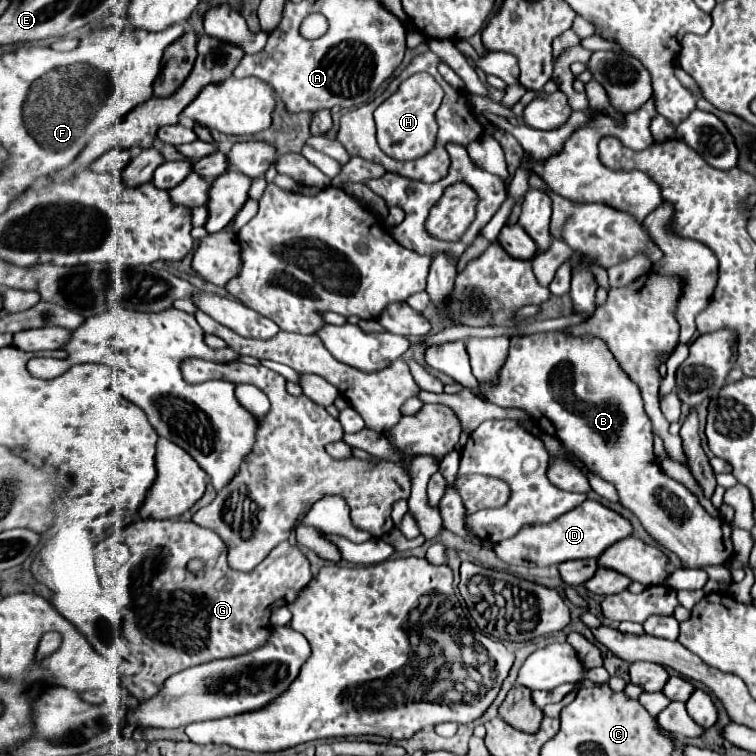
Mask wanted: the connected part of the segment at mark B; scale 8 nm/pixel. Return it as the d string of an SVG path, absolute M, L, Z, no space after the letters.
M562 331L512 337L506 365L502 365L502 373L498 373L498 385L480 385L480 393L486 403L524 409L534 423L548 421L544 429L558 437L590 471L614 483L620 503L642 521L644 529L662 547L674 551L684 567L700 569L704 565L724 565L734 555L730 527L726 521L710 517L682 483L670 479L660 469L652 451L652 423L644 411L640 389L628 379L600 339L568 337Z

